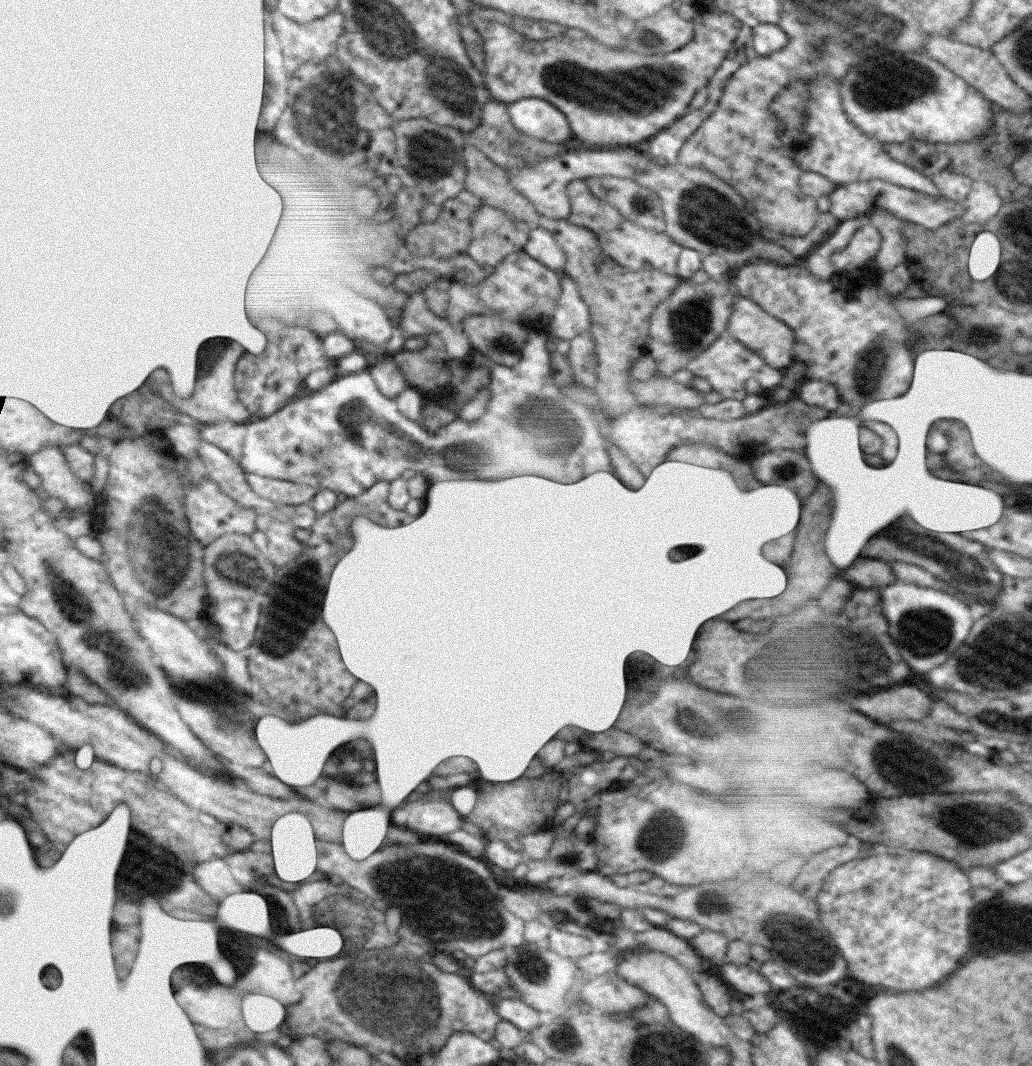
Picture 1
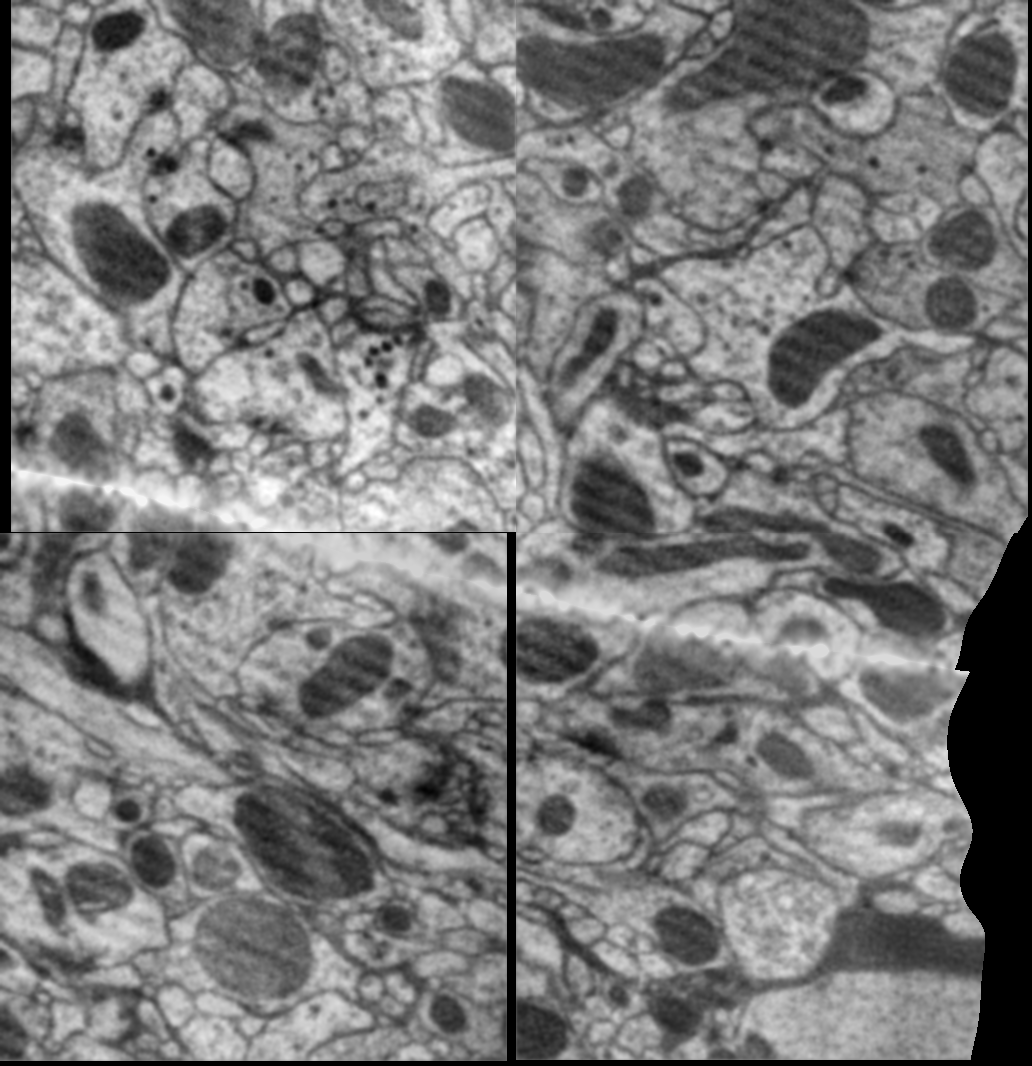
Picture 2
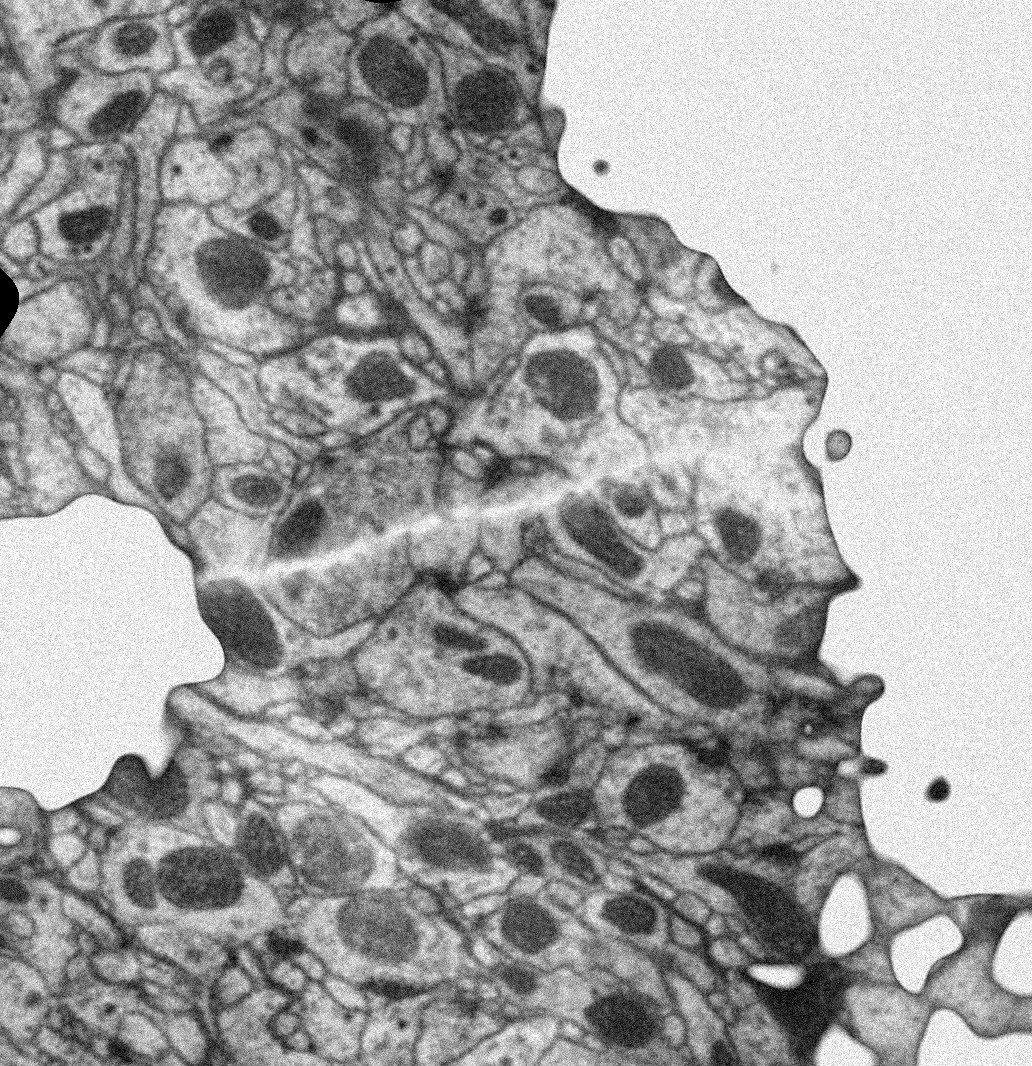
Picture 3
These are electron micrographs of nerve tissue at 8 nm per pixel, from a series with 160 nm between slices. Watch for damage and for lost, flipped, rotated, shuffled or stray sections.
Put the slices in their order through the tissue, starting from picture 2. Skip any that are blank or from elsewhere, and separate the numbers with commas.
2, 1, 3

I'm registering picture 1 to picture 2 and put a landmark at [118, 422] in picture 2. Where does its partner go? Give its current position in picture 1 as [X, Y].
[194, 489]

